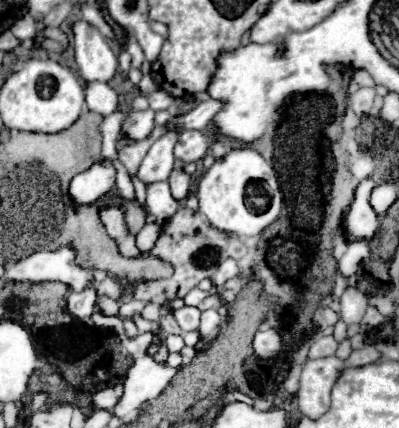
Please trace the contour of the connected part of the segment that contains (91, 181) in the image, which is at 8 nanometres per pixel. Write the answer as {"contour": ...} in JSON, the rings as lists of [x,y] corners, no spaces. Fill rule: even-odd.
{"contour":[[[110,160],[94,164],[90,170],[74,176],[70,184],[70,196],[76,204],[92,204],[114,188],[114,168]]]}

